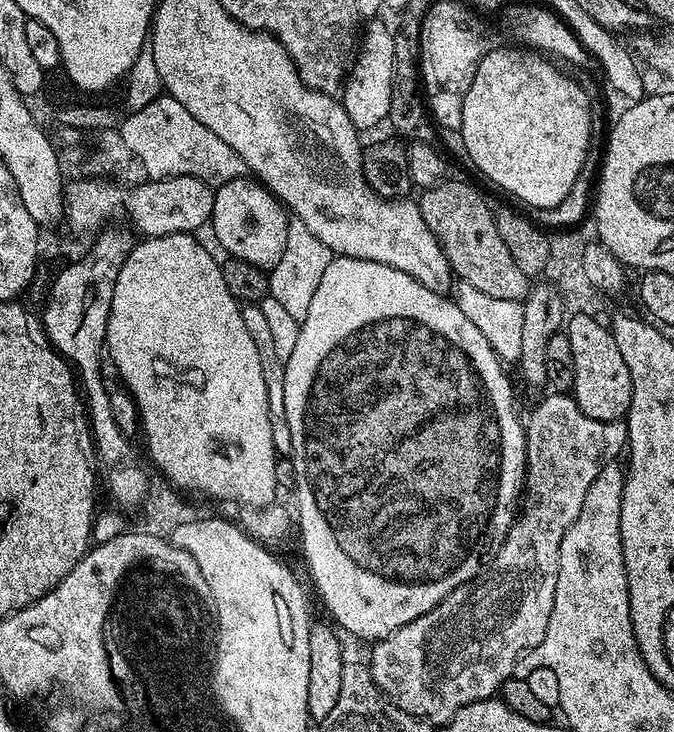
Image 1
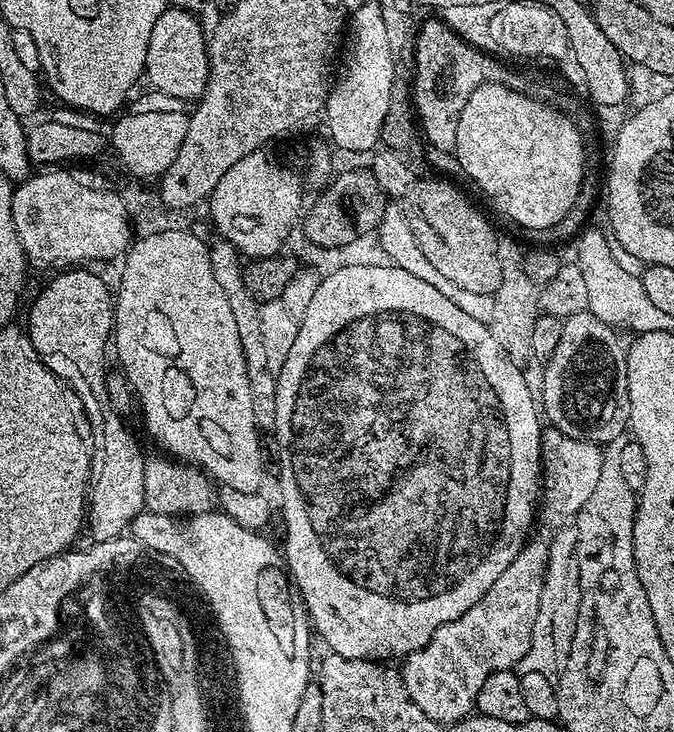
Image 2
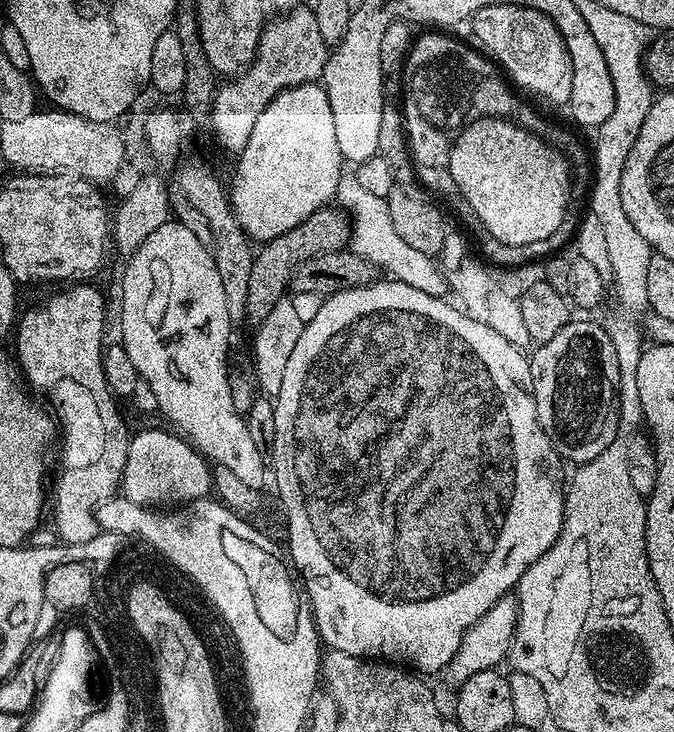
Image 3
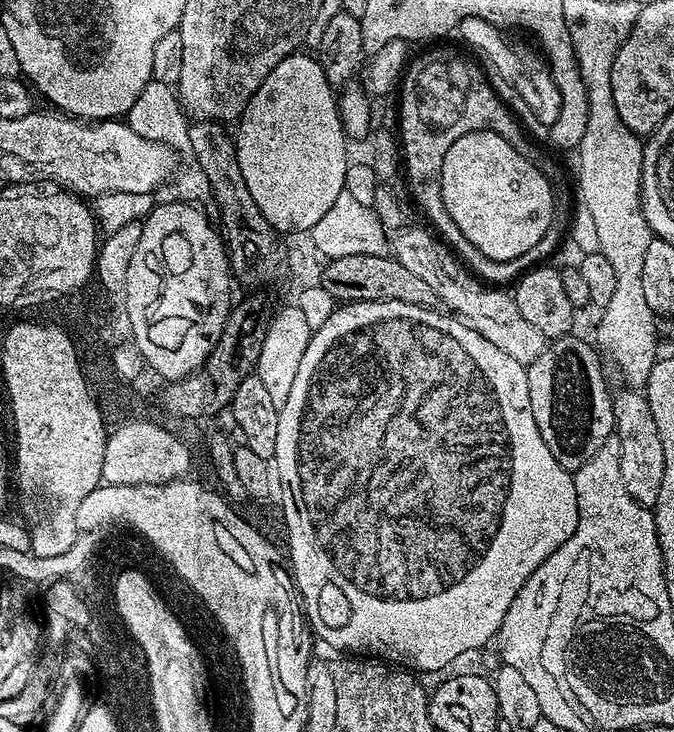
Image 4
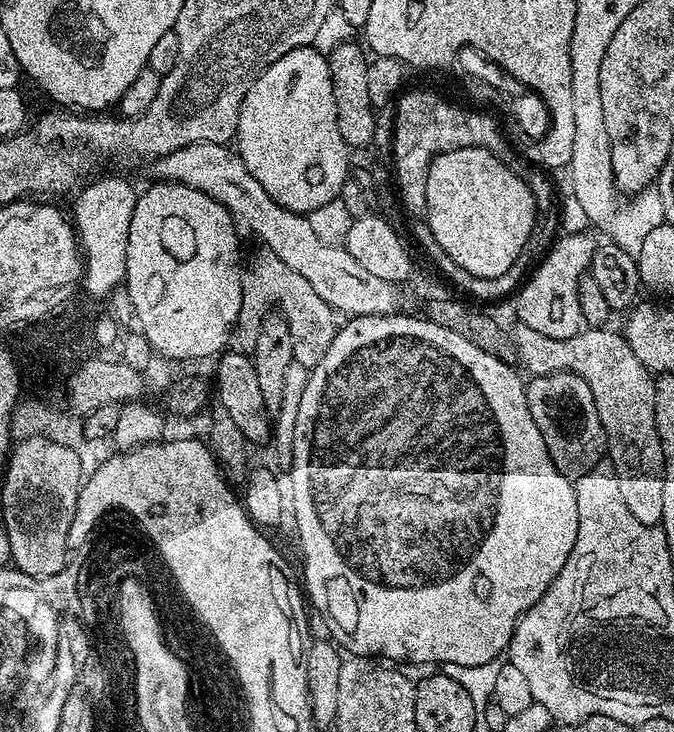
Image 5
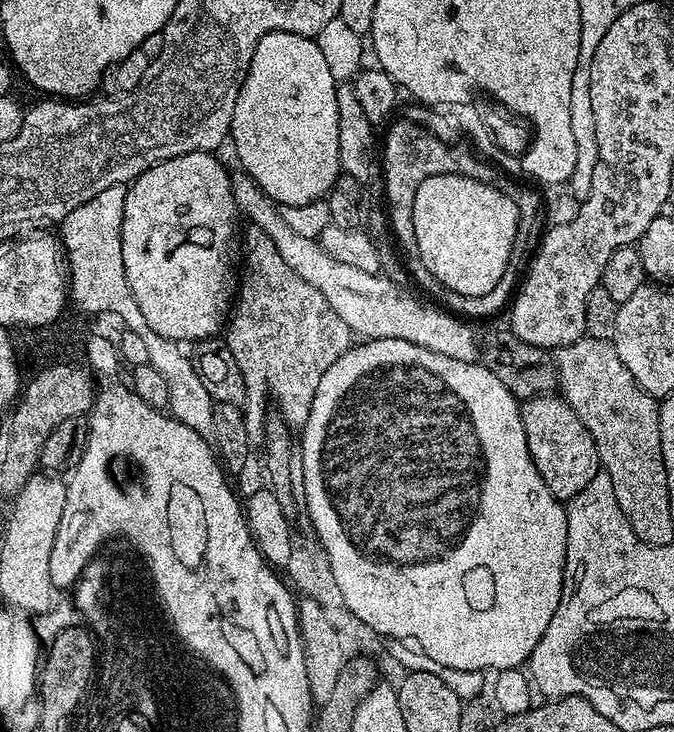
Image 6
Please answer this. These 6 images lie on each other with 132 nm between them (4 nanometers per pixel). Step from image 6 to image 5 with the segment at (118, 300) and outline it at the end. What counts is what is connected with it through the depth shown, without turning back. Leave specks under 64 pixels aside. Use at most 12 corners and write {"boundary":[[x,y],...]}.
{"boundary":[[120,176],[79,189],[94,292],[119,287],[138,195]]}

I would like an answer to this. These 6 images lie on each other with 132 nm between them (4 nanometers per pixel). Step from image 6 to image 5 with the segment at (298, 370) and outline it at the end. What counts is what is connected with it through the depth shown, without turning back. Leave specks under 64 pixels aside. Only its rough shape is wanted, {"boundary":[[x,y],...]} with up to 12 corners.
{"boundary":[[263,246],[240,274],[235,347],[245,354],[270,310],[290,330],[293,361],[311,370],[337,313],[302,274]]}

